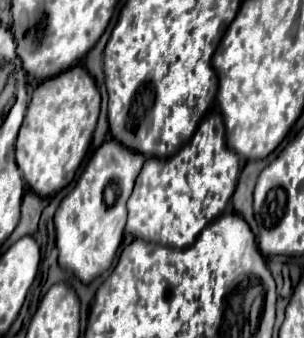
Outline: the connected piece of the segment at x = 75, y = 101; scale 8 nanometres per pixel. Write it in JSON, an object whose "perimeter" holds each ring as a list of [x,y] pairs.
{"perimeter":[[[73,66],[41,82],[33,90],[23,126],[17,136],[17,164],[27,186],[39,196],[53,196],[65,188],[81,166],[99,116],[101,96],[93,76],[83,66]]]}

